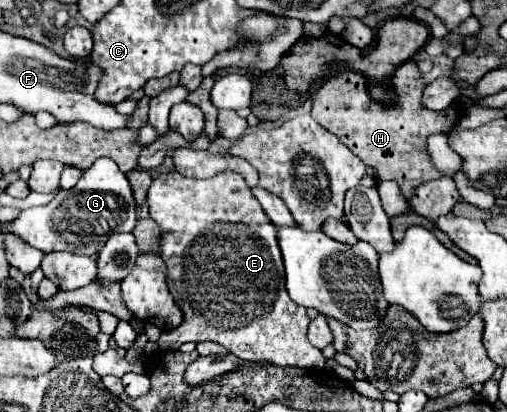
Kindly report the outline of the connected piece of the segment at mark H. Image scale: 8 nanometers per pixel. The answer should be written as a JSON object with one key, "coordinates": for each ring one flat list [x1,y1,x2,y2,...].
{"coordinates":[[413,60,397,67,389,79,389,85,393,93,397,90,395,96,393,95,391,103,379,103,371,99,365,75,357,71,337,69,331,77,323,79,315,91,311,91,311,115,325,129,335,133,365,165,375,167,377,179,397,181,405,199,409,201,415,187,445,175,435,169,431,155,427,153,427,137,433,133,453,131,461,117,461,107,451,105,445,111,425,109,421,103,425,81]]}

